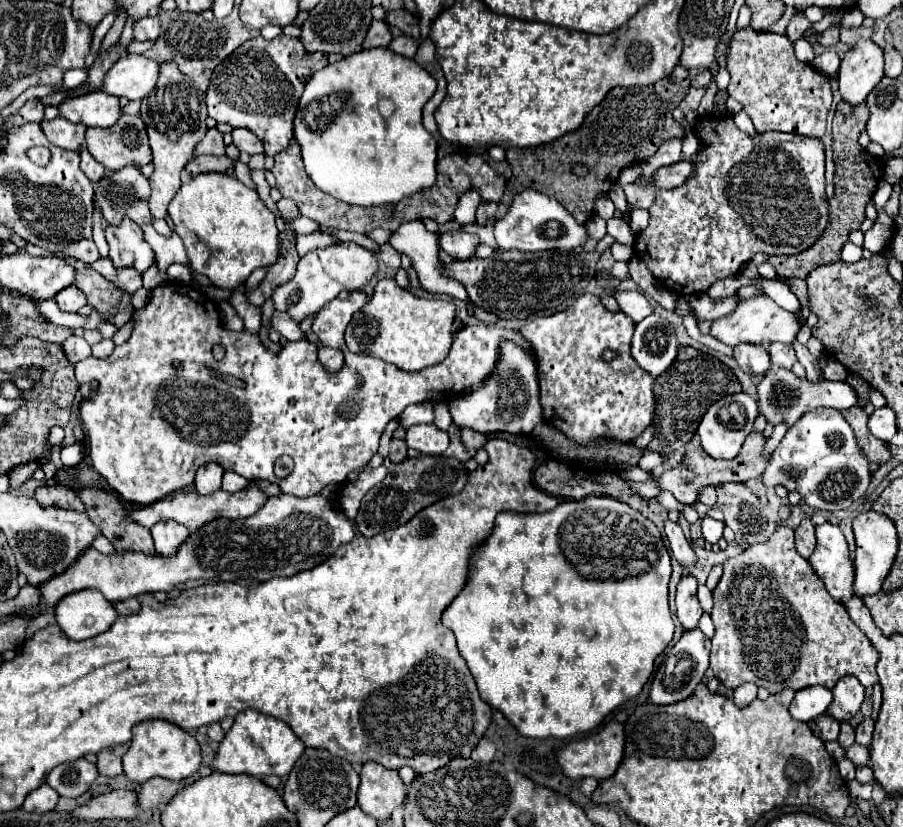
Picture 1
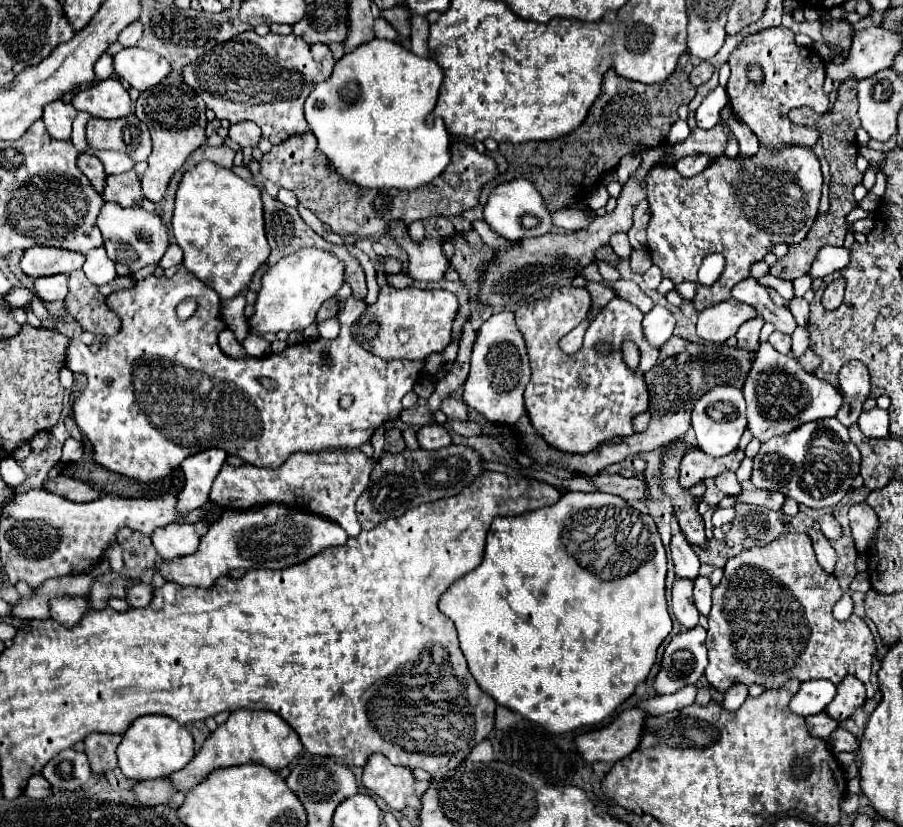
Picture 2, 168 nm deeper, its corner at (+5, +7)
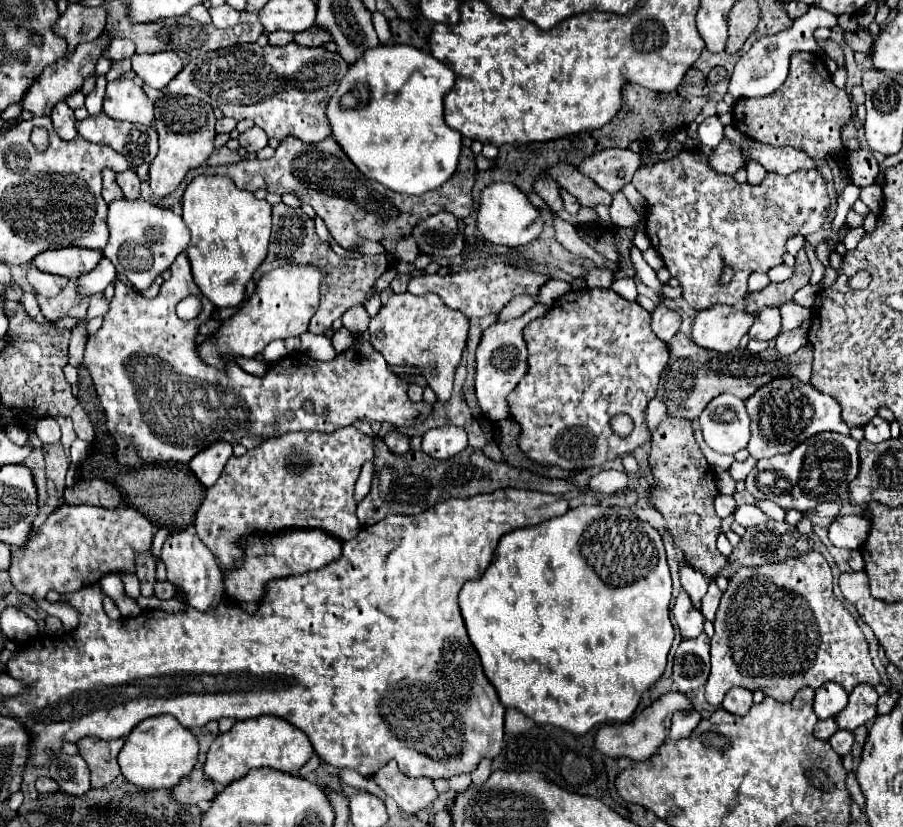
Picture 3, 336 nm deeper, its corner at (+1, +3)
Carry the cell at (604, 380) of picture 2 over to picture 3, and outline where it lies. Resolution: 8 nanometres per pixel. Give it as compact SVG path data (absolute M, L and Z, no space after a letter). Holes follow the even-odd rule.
M583 289L565 293L541 319L531 321L523 329L529 347L529 369L509 395L509 407L513 419L521 425L519 447L527 457L545 465L583 471L631 453L651 437L645 425L645 409L655 397L669 351L667 343L653 335L649 323L649 311L637 301L627 301L611 289ZM619 413L625 413L635 421L635 429L627 437L619 437L611 429L609 421Z

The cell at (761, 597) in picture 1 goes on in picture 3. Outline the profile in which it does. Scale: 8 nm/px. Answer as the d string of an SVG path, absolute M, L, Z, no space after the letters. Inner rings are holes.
M815 549L763 567L739 567L729 579L713 625L711 673L705 685L705 697L713 707L731 687L761 689L777 701L791 701L805 685L817 689L833 681L847 693L859 683L879 685L865 635L835 597L829 563Z

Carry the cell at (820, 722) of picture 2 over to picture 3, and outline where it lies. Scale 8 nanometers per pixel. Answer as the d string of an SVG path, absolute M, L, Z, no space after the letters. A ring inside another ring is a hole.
M831 717L831 719L825 719L825 721L817 721L813 735L815 735L817 739L829 739L837 729L839 729L839 727L837 727L835 719Z

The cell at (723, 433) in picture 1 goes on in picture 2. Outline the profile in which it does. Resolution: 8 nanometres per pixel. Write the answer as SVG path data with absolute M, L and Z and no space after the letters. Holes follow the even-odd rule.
M713 387L707 391L693 407L693 429L697 433L697 445L705 453L713 457L723 457L729 455L731 451L737 449L739 439L743 431L747 429L747 417L745 417L745 399L741 389L735 387Z

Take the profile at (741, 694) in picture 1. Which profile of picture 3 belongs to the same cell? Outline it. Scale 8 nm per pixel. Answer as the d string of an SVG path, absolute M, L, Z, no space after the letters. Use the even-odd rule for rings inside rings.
M733 687L725 699L723 699L723 709L733 713L733 715L745 715L749 711L749 707L753 705L753 693L743 689L743 687Z

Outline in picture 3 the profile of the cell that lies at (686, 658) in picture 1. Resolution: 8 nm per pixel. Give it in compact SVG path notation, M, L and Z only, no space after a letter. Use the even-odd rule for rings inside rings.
M701 633L695 639L683 639L673 661L671 681L679 693L689 693L705 685L709 675L709 637Z

